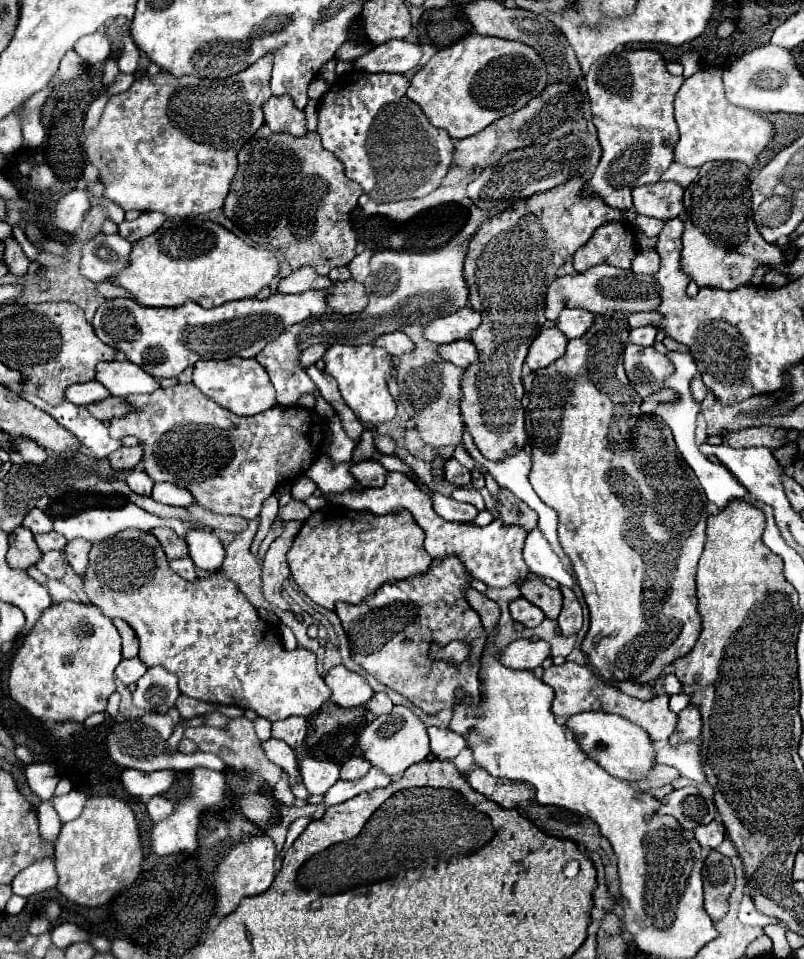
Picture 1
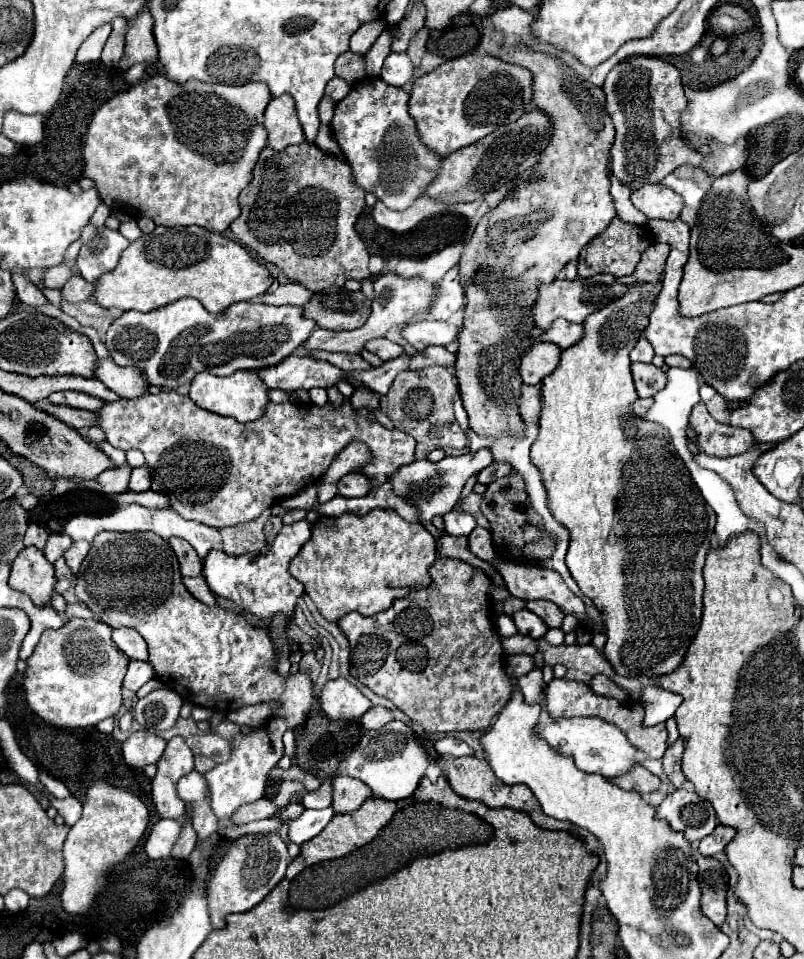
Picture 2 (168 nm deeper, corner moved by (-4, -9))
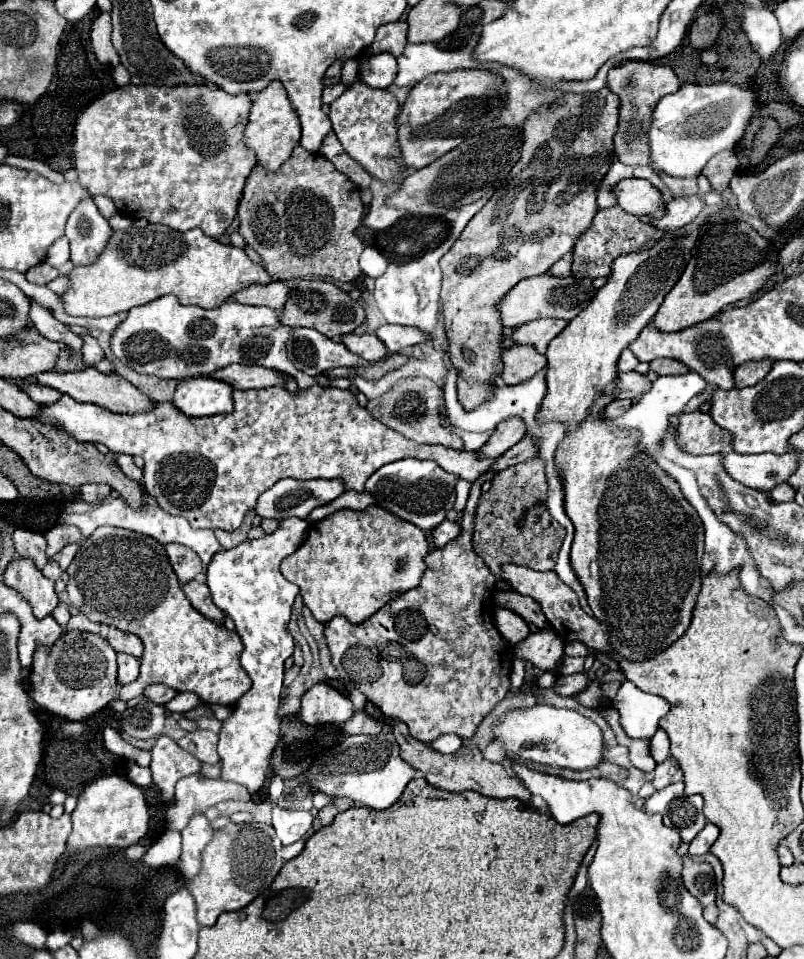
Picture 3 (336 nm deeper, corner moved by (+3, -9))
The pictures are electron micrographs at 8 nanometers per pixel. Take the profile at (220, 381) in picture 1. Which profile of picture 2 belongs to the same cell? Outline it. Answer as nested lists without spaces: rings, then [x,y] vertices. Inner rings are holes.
[[[236,371],[228,377],[214,377],[214,375],[196,375],[196,379],[190,385],[188,397],[202,409],[234,417],[240,423],[248,423],[252,419],[260,419],[264,415],[264,407],[270,401],[268,389],[264,383],[260,383],[260,377],[254,371]]]

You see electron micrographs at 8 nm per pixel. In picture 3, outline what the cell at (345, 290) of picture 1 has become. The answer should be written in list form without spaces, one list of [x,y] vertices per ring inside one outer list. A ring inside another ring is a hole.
[[[301,281],[297,287],[291,289],[291,295],[283,307],[283,313],[279,313],[279,319],[283,325],[289,327],[309,327],[325,337],[341,337],[351,333],[355,327],[359,327],[365,321],[363,307],[351,299],[343,289],[339,289],[335,283],[329,281]]]

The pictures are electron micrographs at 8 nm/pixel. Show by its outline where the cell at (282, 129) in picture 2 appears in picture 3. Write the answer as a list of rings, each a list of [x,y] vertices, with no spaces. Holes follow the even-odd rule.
[[[273,81],[267,89],[263,89],[261,93],[255,95],[249,123],[245,129],[247,145],[257,153],[257,159],[263,167],[275,171],[275,169],[279,169],[281,163],[285,163],[291,157],[293,147],[299,143],[299,135],[301,135],[299,119],[287,99],[287,91],[279,81]]]

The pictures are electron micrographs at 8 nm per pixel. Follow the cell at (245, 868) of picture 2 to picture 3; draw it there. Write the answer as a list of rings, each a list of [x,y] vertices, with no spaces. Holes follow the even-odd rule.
[[[245,823],[227,825],[215,831],[213,841],[203,851],[201,873],[189,883],[189,889],[197,901],[197,921],[203,927],[215,925],[217,917],[225,911],[239,911],[249,905],[257,895],[267,891],[283,867],[281,841],[271,825]]]

